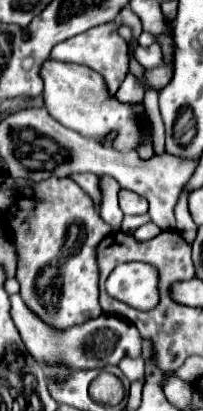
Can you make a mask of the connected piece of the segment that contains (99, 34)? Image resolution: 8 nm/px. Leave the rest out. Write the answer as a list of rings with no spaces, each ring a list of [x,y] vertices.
[[[112,21],[112,23],[104,23],[98,27],[92,27],[84,33],[78,33],[62,43],[58,43],[50,57],[56,61],[68,61],[68,63],[80,63],[86,65],[90,69],[94,69],[96,73],[100,73],[108,87],[116,93],[120,81],[124,79],[124,73],[128,73],[128,43],[116,33],[116,25],[120,25],[120,21]]]

